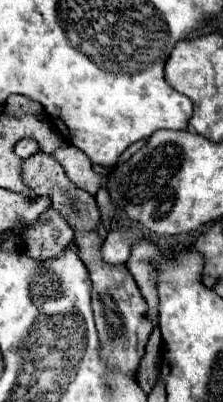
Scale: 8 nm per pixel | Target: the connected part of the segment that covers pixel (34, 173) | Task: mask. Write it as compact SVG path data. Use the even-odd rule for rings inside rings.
M38 152L34 154L34 158L26 158L24 160L24 182L38 194L48 194L52 196L52 208L56 208L68 222L72 228L84 228L84 230L94 230L100 222L100 212L98 212L98 206L96 206L96 200L94 196L90 196L88 192L76 188L64 174L62 166L50 156L50 154L44 154L44 152Z

